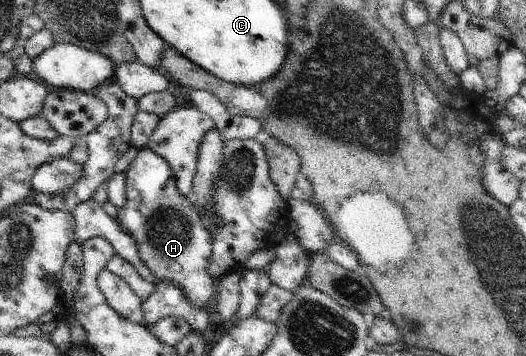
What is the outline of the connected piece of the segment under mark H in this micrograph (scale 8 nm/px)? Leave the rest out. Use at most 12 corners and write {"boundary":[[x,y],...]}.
{"boundary":[[149,148],[116,218],[141,261],[210,307],[208,222]]}

